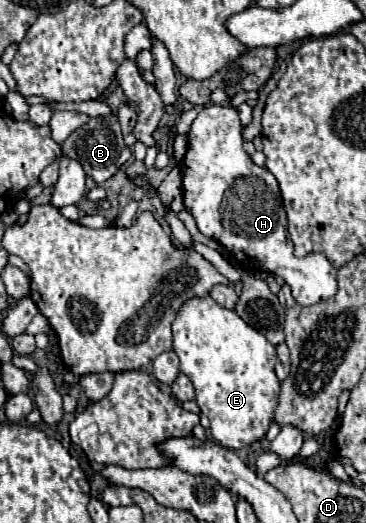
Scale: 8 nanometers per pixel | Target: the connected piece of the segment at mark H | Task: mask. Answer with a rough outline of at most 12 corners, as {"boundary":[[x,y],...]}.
{"boundary":[[234,107],[194,119],[186,211],[300,305],[336,295],[324,255],[294,255],[278,181]]}

